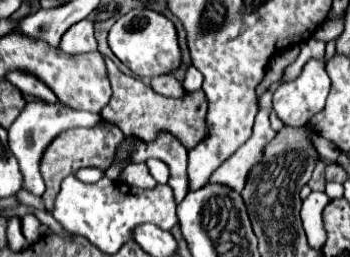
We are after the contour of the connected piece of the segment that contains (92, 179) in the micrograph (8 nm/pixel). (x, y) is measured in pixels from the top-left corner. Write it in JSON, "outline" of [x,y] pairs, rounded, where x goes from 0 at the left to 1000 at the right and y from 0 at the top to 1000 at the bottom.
{"outline":[[[226,658],[220,673],[214,673],[214,689],[226,696],[226,704],[237,704],[237,712],[277,712],[289,689],[294,689],[294,673],[283,665],[283,658]]]}

